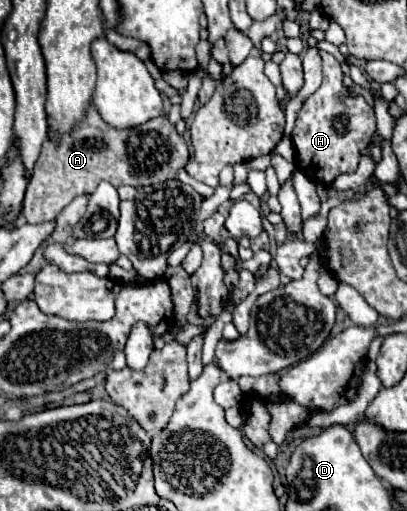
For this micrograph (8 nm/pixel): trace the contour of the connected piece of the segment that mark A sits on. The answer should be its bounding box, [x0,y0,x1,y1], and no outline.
[22,105,190,223]

